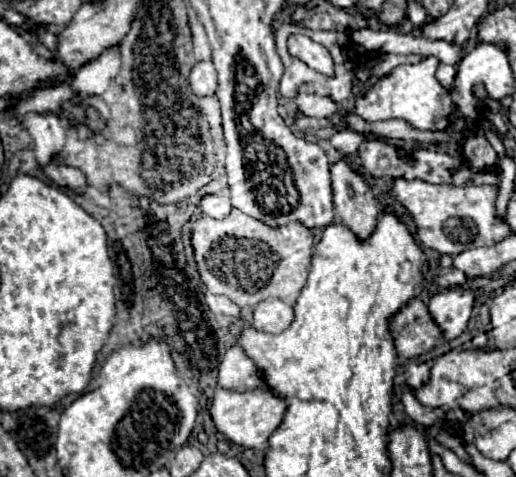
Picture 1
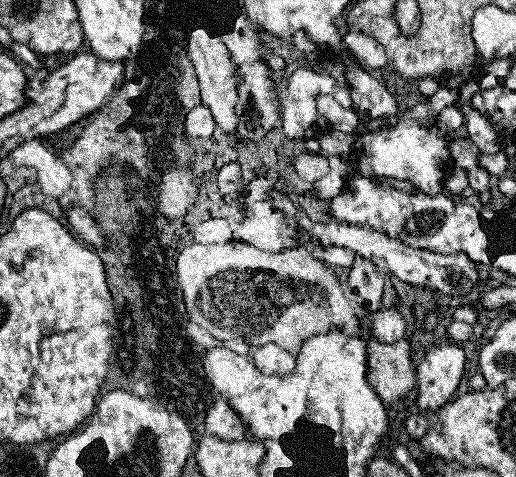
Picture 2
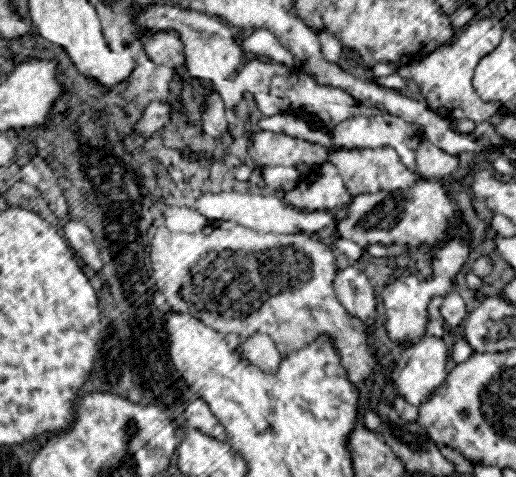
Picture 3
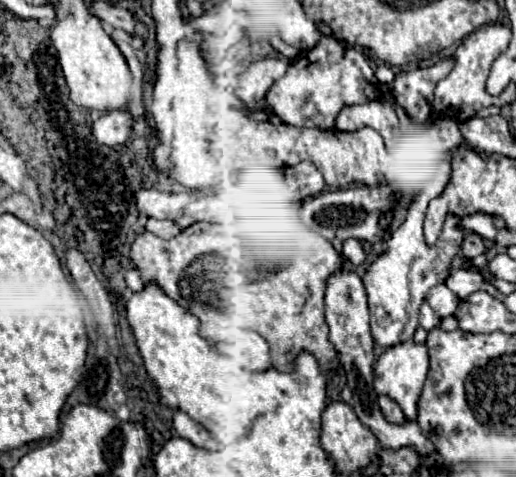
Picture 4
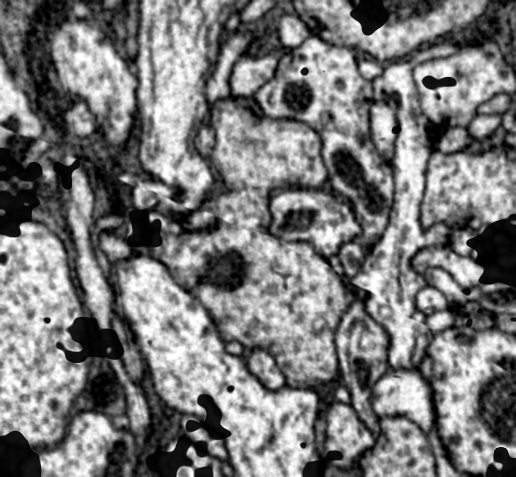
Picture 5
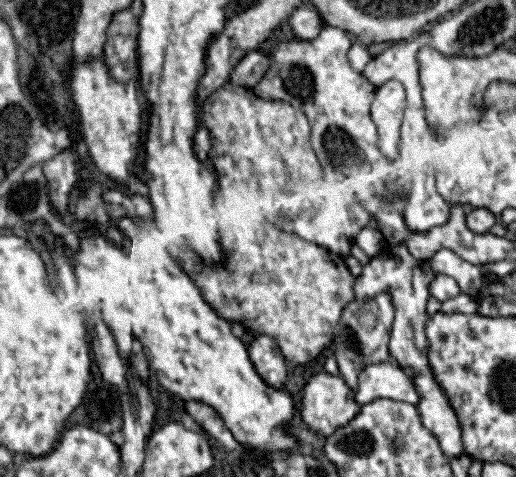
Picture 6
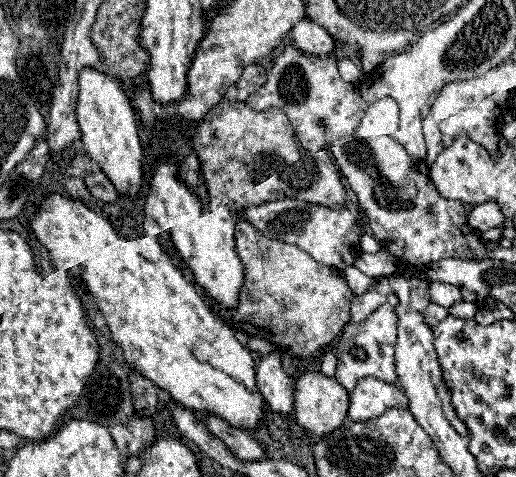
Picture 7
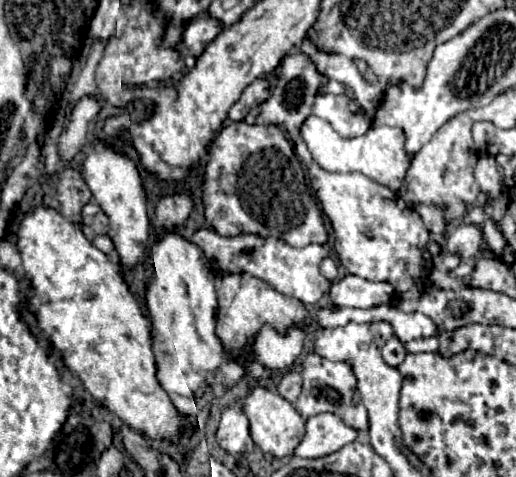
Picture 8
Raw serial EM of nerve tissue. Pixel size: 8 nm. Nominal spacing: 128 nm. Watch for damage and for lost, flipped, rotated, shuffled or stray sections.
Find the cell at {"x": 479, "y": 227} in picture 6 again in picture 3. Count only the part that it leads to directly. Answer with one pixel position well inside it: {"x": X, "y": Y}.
{"x": 483, "y": 267}

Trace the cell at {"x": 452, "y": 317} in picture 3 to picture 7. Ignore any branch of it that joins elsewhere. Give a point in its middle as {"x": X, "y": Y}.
{"x": 445, "y": 295}

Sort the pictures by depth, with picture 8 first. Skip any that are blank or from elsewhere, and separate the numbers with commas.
8, 7, 6, 5, 4, 3, 2, 1

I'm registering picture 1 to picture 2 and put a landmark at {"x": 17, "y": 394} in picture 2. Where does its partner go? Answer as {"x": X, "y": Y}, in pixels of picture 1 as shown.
{"x": 20, "y": 361}

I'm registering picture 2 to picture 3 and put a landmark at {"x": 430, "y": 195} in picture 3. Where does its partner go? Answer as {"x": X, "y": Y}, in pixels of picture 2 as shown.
{"x": 450, "y": 215}

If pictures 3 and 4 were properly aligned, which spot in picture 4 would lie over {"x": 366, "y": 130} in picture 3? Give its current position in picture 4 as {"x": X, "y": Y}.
{"x": 354, "y": 119}

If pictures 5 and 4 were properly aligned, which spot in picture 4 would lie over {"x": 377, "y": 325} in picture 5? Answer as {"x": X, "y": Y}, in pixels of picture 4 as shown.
{"x": 368, "y": 314}

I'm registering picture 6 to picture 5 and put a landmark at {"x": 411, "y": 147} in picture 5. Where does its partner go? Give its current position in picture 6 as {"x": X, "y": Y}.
{"x": 413, "y": 145}

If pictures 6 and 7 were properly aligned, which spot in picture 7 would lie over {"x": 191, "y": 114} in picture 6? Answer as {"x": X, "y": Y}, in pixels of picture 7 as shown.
{"x": 188, "y": 129}

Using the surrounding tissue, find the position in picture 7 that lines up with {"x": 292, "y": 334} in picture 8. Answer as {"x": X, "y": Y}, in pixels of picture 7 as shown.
{"x": 323, "y": 303}

